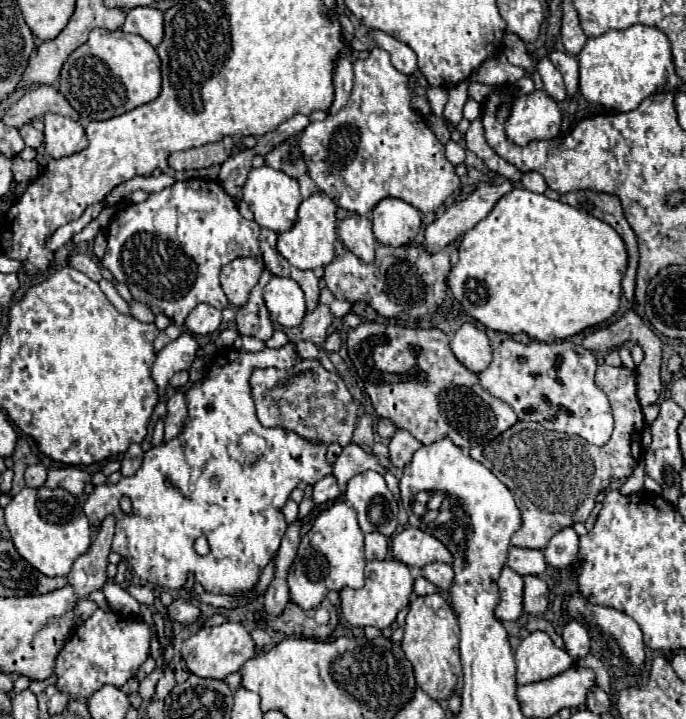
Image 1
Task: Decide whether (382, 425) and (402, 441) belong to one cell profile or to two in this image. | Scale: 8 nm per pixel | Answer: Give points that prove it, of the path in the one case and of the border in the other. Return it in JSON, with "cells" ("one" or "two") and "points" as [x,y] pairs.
{"cells":"two","points":[[387,444],[388,441],[390,441],[390,439],[398,431]]}

